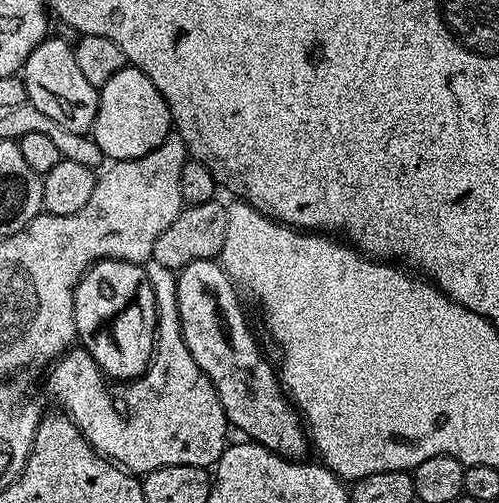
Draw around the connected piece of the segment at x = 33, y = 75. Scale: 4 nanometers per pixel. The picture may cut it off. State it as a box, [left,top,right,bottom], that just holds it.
[21,38,99,134]

